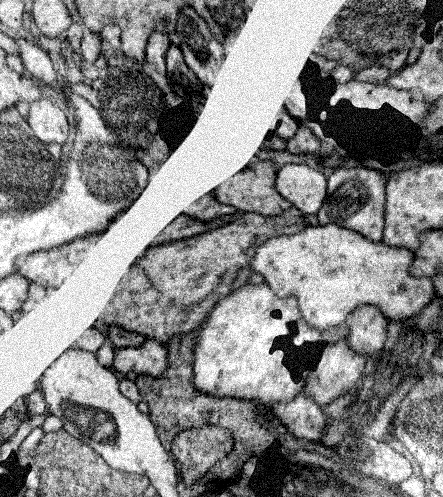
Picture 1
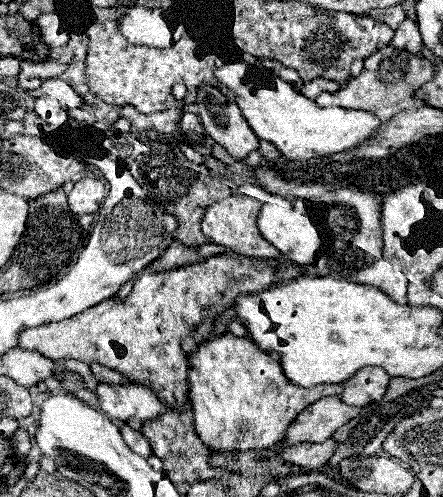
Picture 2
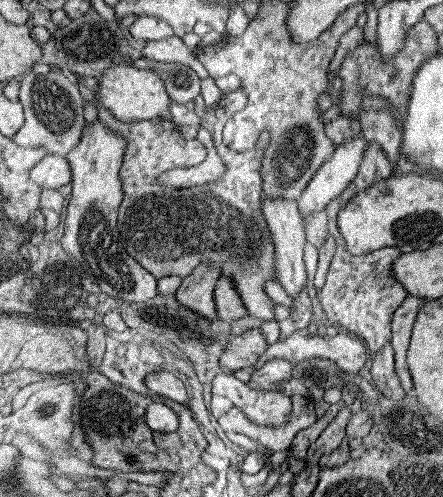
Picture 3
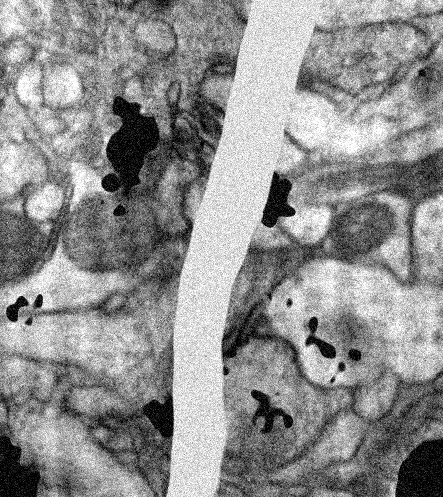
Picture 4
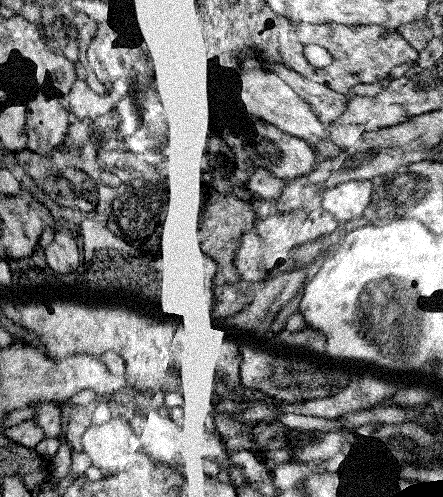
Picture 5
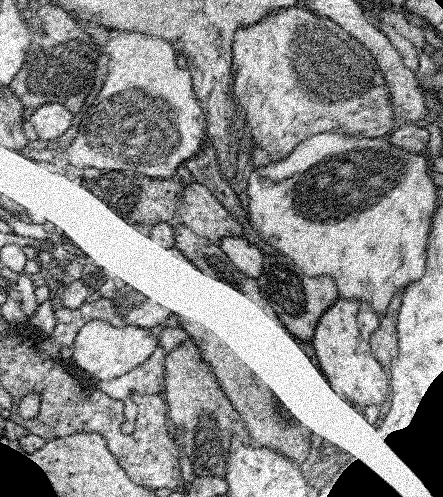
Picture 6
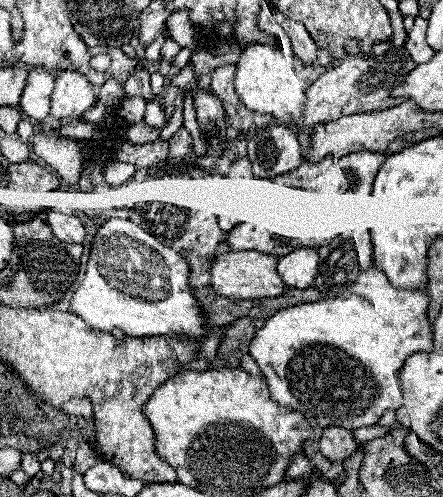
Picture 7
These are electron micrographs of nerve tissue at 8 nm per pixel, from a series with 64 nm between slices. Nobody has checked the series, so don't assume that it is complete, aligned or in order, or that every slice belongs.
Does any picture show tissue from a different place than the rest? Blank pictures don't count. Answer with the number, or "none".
3

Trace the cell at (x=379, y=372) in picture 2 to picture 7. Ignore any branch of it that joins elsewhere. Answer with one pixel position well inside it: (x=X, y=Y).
(x=337, y=444)

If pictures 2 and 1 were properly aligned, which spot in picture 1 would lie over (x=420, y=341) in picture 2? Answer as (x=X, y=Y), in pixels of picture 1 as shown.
(x=400, y=278)

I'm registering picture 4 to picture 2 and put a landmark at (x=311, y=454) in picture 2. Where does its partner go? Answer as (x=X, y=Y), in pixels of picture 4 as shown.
(x=339, y=471)

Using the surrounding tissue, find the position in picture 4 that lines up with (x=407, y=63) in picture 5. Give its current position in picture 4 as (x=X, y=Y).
(x=418, y=57)

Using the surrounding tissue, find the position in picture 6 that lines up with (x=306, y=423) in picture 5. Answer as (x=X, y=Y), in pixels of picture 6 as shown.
(x=378, y=28)

